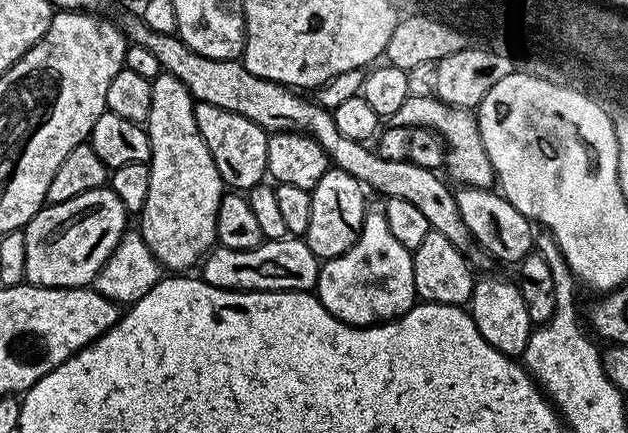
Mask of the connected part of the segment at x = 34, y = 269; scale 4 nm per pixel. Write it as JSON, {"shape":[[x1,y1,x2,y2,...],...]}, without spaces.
{"shape":[[111,188,83,192,83,196,75,196,75,200,42,206,39,213,23,228,27,240,25,282,31,286,88,287,127,232,125,218,127,211,123,208,123,200,119,200]]}

